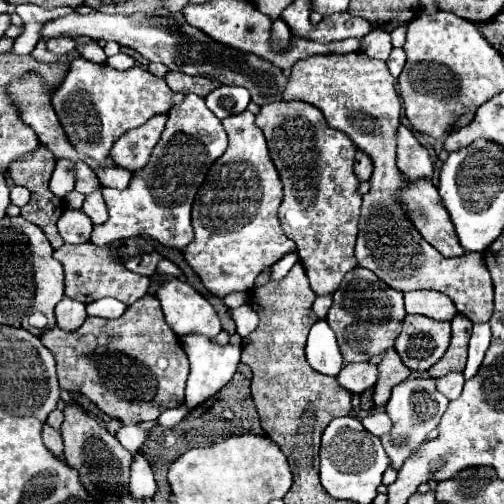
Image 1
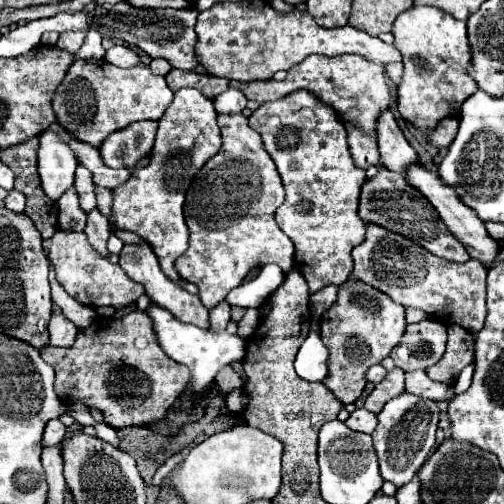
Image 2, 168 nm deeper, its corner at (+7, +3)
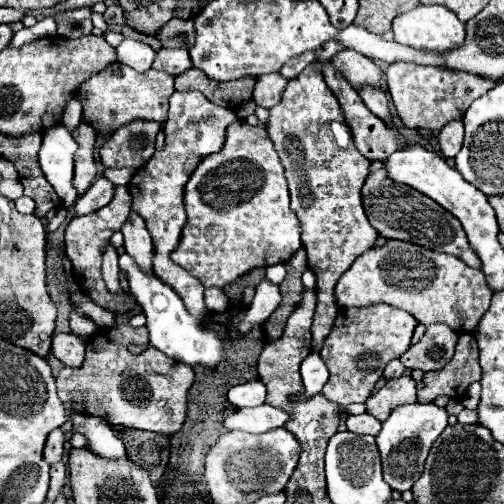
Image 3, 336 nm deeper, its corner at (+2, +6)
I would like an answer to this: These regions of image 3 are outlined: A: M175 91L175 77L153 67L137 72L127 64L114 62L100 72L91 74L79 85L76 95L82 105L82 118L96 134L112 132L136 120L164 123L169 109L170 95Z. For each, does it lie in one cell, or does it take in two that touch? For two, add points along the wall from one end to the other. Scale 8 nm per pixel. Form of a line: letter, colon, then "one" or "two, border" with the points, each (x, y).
A: one

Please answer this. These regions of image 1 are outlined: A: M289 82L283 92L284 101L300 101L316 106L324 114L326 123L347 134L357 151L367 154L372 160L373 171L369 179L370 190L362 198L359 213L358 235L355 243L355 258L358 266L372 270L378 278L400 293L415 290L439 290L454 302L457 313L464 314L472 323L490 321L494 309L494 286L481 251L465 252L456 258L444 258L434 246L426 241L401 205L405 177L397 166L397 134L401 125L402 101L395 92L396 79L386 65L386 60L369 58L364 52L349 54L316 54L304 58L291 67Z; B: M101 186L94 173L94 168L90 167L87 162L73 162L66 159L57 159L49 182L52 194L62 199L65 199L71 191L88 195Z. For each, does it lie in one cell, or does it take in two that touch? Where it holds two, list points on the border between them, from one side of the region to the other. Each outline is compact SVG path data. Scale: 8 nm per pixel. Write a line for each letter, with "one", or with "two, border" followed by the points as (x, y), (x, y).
A: one
B: two, border (73, 162), (71, 168), (74, 175), (73, 190)

